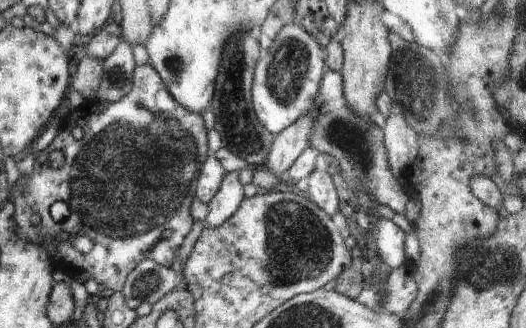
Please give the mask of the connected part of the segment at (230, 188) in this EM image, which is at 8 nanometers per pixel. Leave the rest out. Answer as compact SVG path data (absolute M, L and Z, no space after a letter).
M237 172L226 173L224 175L219 191L208 203L207 226L210 228L220 226L237 211L237 208L245 197L243 186L246 178L244 174Z

